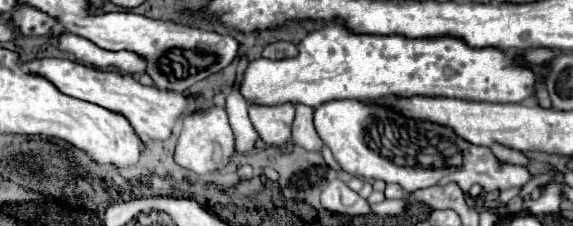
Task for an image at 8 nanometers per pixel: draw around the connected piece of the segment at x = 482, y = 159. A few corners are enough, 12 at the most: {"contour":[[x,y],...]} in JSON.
{"contour":[[329,100],[313,126],[345,172],[405,192],[523,188],[445,126],[359,100]]}

